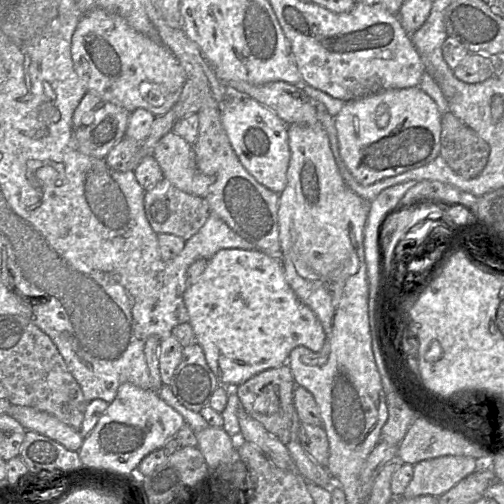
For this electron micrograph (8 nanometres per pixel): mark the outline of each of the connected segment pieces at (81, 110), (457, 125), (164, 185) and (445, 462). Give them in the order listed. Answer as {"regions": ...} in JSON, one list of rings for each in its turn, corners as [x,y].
{"regions":[[[[87,91],[72,115],[72,133],[75,147],[85,155],[105,158],[110,149],[125,136],[129,116],[130,112],[126,109]]],[[[452,112],[441,117],[440,155],[464,178],[480,174],[489,156],[489,145]]],[[[163,178],[151,189],[145,190],[144,209],[146,217],[156,234],[168,233],[181,237],[184,241],[195,235],[206,223],[211,209],[204,197],[186,193]]],[[[441,456],[413,465],[413,477],[402,497],[439,497],[476,471],[476,459],[468,456]]]]}

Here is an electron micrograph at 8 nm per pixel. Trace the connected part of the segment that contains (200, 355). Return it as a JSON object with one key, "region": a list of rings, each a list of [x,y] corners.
{"region":[[[195,342],[183,348],[182,359],[174,371],[170,387],[188,409],[200,412],[220,385],[210,369],[202,347]]]}

